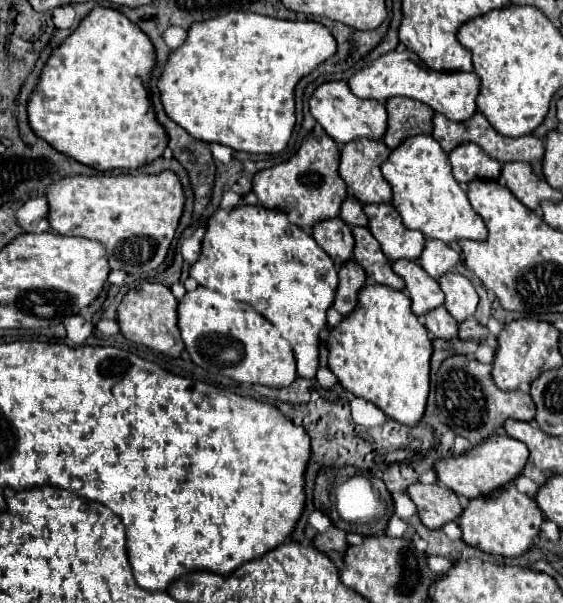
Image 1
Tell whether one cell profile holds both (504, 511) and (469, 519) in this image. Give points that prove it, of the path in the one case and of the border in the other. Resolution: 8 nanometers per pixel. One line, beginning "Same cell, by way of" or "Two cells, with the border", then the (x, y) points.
Same cell, by way of (487, 510)

